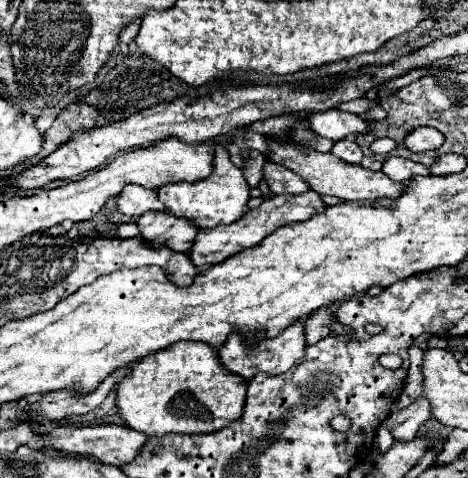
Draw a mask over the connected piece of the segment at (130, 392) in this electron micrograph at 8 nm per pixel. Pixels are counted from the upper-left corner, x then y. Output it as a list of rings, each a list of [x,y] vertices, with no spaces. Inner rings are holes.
[[[176,342],[128,370],[116,388],[116,408],[124,424],[146,436],[210,434],[240,418],[246,380],[222,368],[216,350],[202,342]]]

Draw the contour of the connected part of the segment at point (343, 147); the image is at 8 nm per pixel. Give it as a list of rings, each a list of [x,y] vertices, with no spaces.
[[[344,138],[344,140],[338,140],[334,146],[332,146],[332,154],[342,158],[344,162],[350,162],[350,164],[360,164],[362,160],[362,150],[360,146],[354,142],[354,138]]]

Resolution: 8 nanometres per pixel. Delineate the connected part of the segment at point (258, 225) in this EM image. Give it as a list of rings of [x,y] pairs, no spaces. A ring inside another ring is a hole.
[[[308,190],[304,194],[292,196],[292,194],[280,194],[280,196],[272,196],[268,200],[264,200],[258,208],[248,210],[240,220],[236,220],[230,226],[214,226],[212,230],[200,230],[196,236],[196,242],[192,246],[192,250],[188,252],[192,262],[196,264],[196,268],[206,268],[212,264],[220,264],[224,262],[224,258],[230,258],[246,248],[254,248],[258,246],[268,234],[272,234],[276,228],[290,224],[290,222],[304,222],[308,218],[312,218],[314,214],[324,210],[324,202],[320,200],[320,194]]]

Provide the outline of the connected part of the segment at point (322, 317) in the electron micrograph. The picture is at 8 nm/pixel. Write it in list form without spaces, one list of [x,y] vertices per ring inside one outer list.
[[[326,308],[326,310],[318,310],[318,314],[306,318],[306,344],[316,344],[320,342],[322,338],[328,336],[328,326],[330,322],[334,320],[334,310],[332,308]]]

